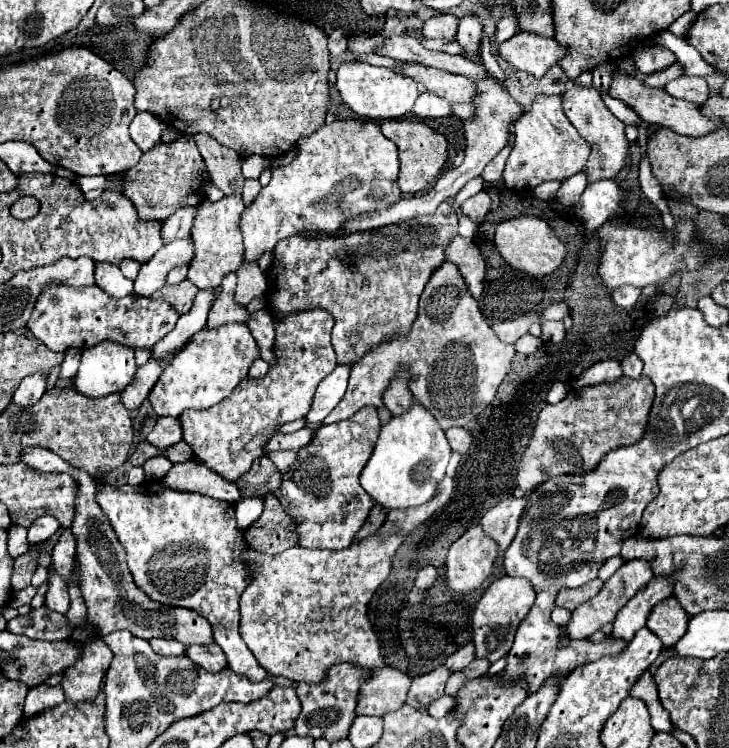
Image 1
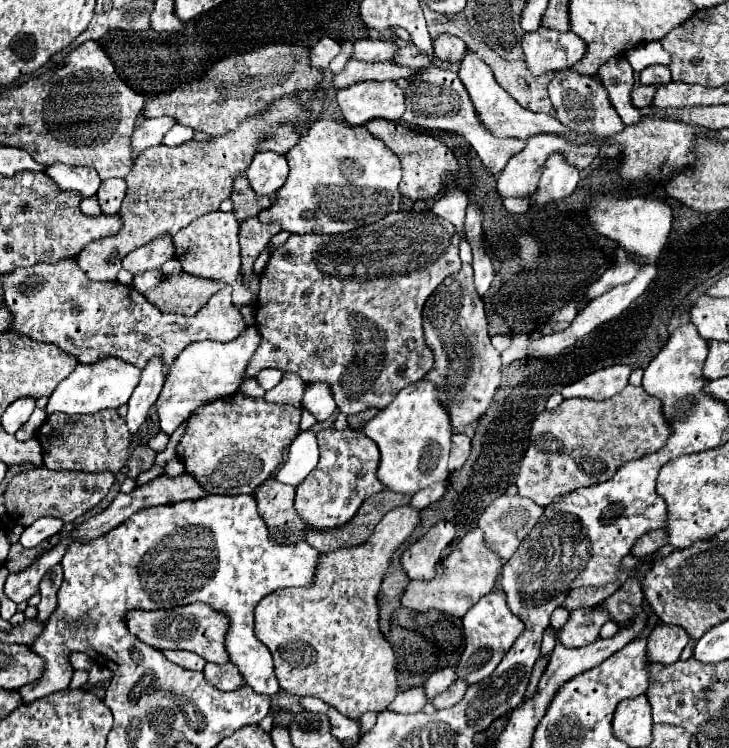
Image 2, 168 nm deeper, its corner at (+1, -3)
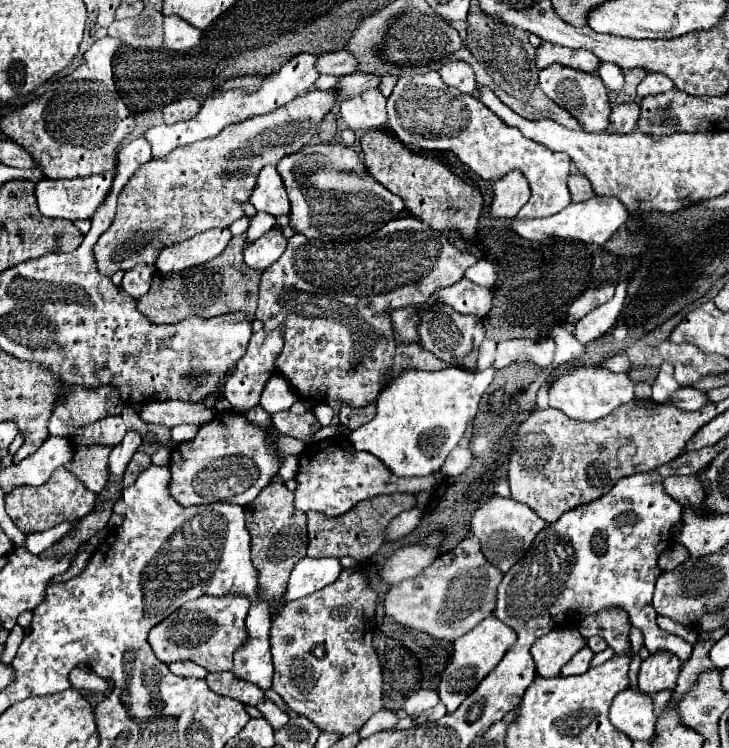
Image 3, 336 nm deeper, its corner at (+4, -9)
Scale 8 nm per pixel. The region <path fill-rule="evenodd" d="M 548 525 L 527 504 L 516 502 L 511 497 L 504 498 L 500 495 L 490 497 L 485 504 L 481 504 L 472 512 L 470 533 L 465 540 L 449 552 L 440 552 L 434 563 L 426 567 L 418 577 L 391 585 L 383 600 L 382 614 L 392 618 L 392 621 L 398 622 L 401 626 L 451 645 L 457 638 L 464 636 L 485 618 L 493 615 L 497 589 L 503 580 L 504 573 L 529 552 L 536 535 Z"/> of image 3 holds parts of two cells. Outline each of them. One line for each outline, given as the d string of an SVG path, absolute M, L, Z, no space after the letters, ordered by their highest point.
M494 495L472 512L469 536L477 538L482 554L492 567L506 573L529 552L536 535L548 525L527 504Z
M468 536L456 548L440 552L434 563L418 577L391 585L383 600L381 612L401 626L451 645L493 615L497 589L503 577L504 573L486 560L477 538Z

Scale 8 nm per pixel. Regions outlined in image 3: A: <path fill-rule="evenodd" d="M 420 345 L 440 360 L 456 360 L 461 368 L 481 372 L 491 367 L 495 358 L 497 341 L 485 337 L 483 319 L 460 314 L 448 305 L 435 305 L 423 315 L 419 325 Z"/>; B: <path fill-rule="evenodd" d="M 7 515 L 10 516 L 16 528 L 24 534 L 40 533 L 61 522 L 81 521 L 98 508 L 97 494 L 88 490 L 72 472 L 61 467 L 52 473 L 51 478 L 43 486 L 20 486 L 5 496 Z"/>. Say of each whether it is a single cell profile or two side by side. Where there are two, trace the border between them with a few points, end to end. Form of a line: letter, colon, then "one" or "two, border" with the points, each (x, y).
A: two, border (485, 337), (478, 346), (474, 364), (475, 370)
B: one

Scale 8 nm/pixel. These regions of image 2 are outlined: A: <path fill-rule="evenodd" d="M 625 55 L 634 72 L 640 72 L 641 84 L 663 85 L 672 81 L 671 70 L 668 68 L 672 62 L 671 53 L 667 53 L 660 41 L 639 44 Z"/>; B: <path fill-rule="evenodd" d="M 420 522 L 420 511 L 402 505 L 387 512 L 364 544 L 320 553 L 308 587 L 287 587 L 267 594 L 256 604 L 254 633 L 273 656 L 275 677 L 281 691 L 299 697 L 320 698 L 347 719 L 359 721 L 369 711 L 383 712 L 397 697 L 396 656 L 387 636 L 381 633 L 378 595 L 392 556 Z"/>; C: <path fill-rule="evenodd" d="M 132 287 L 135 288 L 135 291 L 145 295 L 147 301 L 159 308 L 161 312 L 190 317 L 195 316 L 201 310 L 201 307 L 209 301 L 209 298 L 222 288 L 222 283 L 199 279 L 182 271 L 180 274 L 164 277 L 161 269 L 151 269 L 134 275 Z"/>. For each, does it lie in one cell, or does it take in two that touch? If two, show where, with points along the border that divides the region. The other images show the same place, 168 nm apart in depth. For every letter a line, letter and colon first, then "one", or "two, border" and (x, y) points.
A: two, border (667, 65), (655, 63), (647, 65), (639, 71)
B: one
C: two, border (164, 277), (156, 287), (149, 290), (145, 295)

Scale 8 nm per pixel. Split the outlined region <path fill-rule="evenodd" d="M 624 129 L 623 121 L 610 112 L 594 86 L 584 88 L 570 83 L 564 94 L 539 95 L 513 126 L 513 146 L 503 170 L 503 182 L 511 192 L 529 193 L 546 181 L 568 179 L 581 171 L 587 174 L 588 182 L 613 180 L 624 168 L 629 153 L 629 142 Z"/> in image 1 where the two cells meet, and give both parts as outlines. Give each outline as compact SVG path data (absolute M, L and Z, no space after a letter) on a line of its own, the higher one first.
M570 83L562 94L562 107L572 126L591 148L588 162L583 170L587 174L587 181L613 180L624 168L625 159L629 153L629 142L624 134L623 121L610 112L594 86L584 88L576 83Z
M539 95L513 126L513 146L503 170L503 182L511 192L529 193L546 181L564 180L584 170L591 152L565 116L561 95Z

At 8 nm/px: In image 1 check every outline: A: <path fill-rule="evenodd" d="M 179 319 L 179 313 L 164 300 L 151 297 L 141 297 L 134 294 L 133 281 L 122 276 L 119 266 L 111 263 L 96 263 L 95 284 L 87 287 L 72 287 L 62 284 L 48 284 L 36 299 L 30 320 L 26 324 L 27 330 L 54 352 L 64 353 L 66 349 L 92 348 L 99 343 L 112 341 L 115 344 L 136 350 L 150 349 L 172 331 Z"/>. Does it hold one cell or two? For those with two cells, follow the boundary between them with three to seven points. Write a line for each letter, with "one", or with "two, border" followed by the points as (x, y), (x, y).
A: two, border (94, 284), (97, 284), (114, 297), (133, 294)

